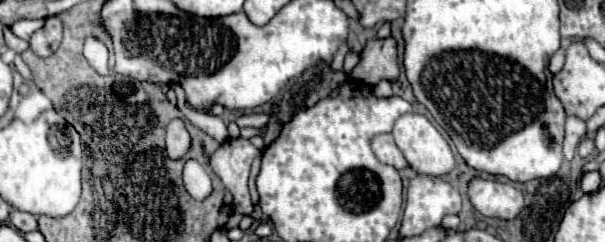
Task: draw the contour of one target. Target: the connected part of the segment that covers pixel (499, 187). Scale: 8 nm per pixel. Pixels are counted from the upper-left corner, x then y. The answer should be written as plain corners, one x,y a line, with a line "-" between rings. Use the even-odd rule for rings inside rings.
472,179
468,195
472,205
486,217
514,219
524,209
524,195
510,183
496,179

